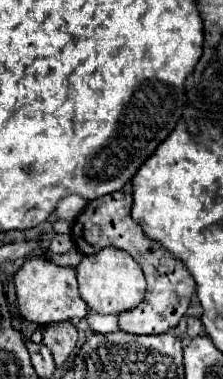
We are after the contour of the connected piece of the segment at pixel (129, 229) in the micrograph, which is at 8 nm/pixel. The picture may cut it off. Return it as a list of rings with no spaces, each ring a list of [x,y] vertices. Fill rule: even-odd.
[[[115,191],[89,201],[71,227],[71,239],[83,255],[97,253],[99,249],[113,245],[117,249],[127,251],[141,265],[147,279],[145,299],[133,311],[125,311],[123,315],[119,315],[119,325],[121,331],[127,333],[159,335],[175,329],[181,317],[187,313],[191,305],[191,295],[195,291],[195,281],[179,259],[167,253],[159,243],[145,237],[143,229],[131,219],[131,201],[133,201],[131,193],[123,193],[123,191]]]

